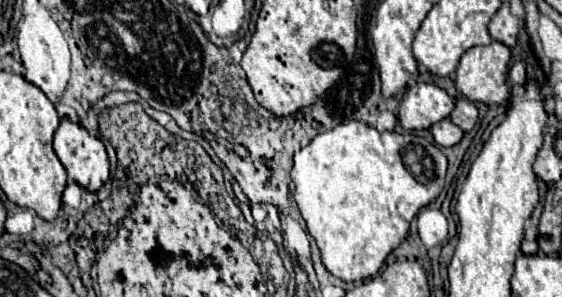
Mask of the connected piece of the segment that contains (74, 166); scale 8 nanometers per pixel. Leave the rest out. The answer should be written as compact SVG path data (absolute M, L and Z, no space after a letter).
M63 117L55 137L53 137L53 149L59 157L59 161L63 163L67 175L77 181L81 187L89 189L89 191L97 191L109 177L109 159L107 159L107 151L105 145L91 135L81 123L73 123L69 117Z

